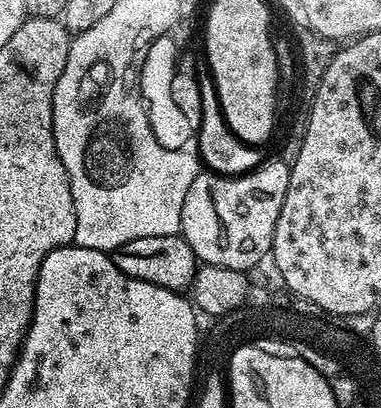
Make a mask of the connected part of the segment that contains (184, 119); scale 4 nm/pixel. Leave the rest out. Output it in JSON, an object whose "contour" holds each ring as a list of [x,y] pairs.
{"contour":[[[167,33],[151,44],[141,69],[141,97],[145,99],[145,111],[149,114],[149,123],[159,144],[168,150],[189,150],[196,147],[200,134],[200,88],[197,83],[198,74],[194,70],[194,59],[181,55],[181,46],[173,37],[172,33]]]}

